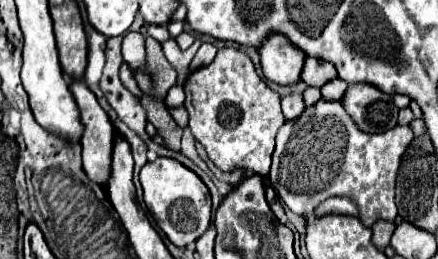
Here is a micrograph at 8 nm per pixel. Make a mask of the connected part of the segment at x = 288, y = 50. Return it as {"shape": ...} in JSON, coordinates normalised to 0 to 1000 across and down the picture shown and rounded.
{"shape":[[[616,127],[612,151],[589,181],[598,282],[612,313],[635,328],[671,328],[685,313],[685,274],[699,212],[662,166],[644,127]]]}

